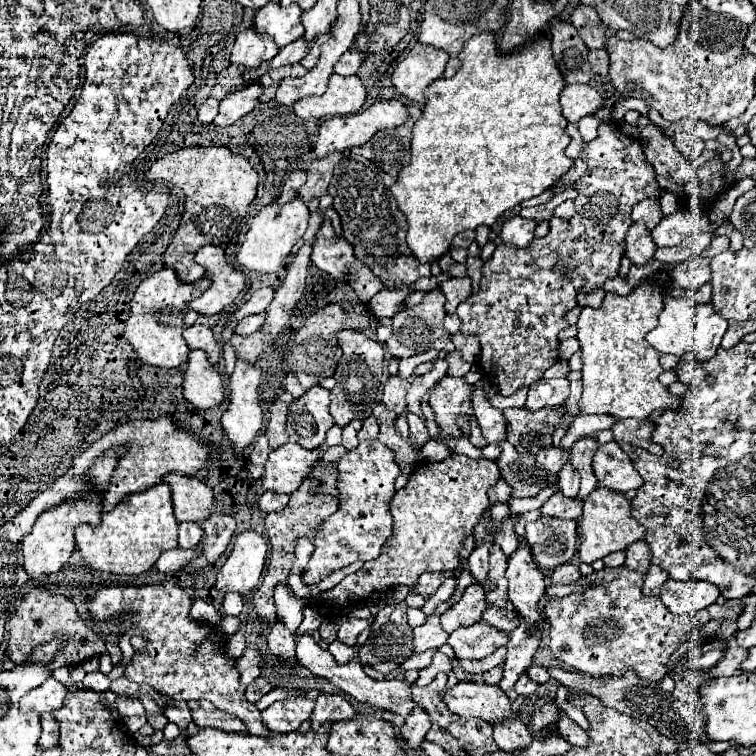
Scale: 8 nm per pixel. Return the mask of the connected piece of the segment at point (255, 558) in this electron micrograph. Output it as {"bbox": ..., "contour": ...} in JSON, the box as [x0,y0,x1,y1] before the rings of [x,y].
{"bbox":[216,530,268,594],"contour":[[[246,530],[236,536],[232,554],[218,572],[216,588],[220,592],[238,592],[248,594],[258,588],[268,546],[264,538],[252,530]]]}

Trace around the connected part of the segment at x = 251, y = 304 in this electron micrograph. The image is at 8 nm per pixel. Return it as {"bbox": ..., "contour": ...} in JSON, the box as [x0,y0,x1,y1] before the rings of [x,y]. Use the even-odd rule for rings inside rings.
{"bbox":[230,286,274,320],"contour":[[[268,286],[268,288],[260,288],[260,290],[256,290],[254,294],[252,294],[252,298],[248,300],[248,302],[244,302],[232,316],[230,316],[230,320],[242,320],[244,316],[250,316],[252,312],[264,312],[268,306],[270,306],[270,302],[272,302],[272,298],[274,298],[274,288],[272,286]]]}

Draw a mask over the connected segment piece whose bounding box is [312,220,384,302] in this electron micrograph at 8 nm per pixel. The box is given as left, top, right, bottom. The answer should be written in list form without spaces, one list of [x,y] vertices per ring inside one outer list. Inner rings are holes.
[[[324,220],[316,234],[312,262],[330,278],[350,284],[362,302],[370,302],[374,294],[384,290],[382,280],[354,256],[354,248],[342,236],[336,236],[330,220]]]

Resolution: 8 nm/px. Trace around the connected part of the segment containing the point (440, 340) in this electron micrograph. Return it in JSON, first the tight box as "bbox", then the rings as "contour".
{"bbox":[386,288,454,358],"contour":[[[434,288],[434,290],[426,292],[426,296],[422,298],[420,304],[396,312],[392,316],[392,336],[386,342],[388,354],[394,356],[394,358],[408,358],[408,356],[426,352],[430,348],[452,352],[454,350],[454,344],[450,340],[450,334],[442,326],[442,320],[446,316],[444,304],[446,304],[446,298],[442,296],[442,290],[440,288]]]}

